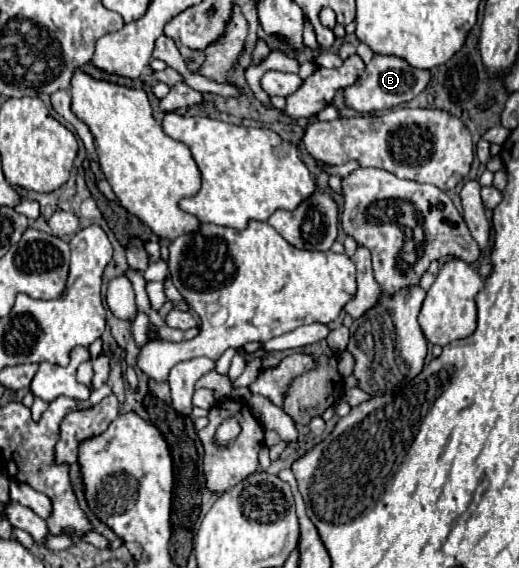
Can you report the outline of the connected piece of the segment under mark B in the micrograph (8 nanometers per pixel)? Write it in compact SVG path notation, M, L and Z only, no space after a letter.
M375 55L367 63L365 73L359 77L359 81L355 81L347 89L343 89L343 99L345 99L347 107L351 107L359 113L373 113L373 111L391 109L395 105L411 101L427 87L427 83L429 83L429 71L415 69L407 61L393 57L393 55Z

